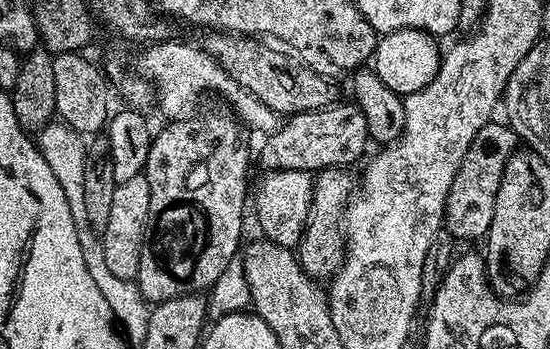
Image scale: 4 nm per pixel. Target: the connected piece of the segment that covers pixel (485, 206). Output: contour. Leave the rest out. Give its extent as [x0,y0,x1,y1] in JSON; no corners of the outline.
[444,121,520,240]

